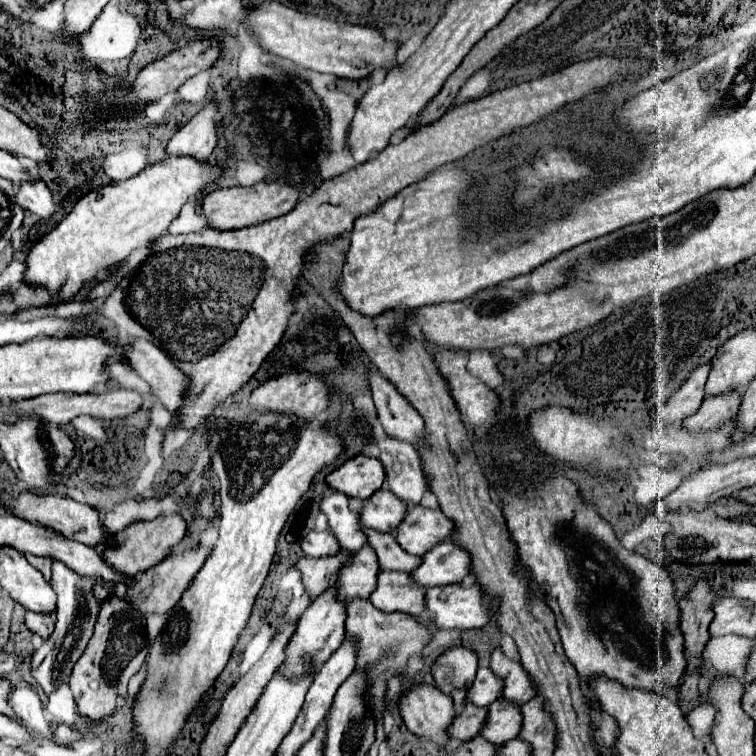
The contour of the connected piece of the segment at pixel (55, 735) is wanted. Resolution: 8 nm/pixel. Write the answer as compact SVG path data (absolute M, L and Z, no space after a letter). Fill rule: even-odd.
M50 724L50 734L52 734L50 742L60 742L60 744L72 744L82 738L80 730L70 728L66 724Z

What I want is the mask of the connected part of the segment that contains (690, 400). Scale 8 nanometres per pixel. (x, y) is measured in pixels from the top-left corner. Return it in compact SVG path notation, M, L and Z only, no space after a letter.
M710 364L698 366L690 374L690 378L682 384L682 388L674 392L662 408L652 408L650 412L658 414L662 422L682 422L684 418L694 414L704 400L704 384L706 384L708 372L710 372Z

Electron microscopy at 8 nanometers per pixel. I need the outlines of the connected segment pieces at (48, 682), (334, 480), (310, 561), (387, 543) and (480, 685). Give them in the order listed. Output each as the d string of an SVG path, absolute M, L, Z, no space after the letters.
M52 558L52 588L58 594L58 610L56 610L56 628L54 634L44 640L44 644L32 656L32 674L42 686L46 694L54 692L64 680L68 680L74 664L86 650L88 640L92 638L92 630L98 618L100 602L94 596L94 580L88 576L76 574L64 562Z
M364 454L344 462L332 474L326 476L328 486L338 492L344 492L350 498L370 498L376 490L380 490L386 480L386 472L380 460L368 458Z
M340 550L340 554L334 554L332 558L300 558L296 568L302 572L306 592L320 596L326 588L334 586L336 570L340 570L340 566L348 562L348 558L352 558L352 554L348 554L346 550Z
M364 530L368 534L368 544L376 550L378 562L382 570L398 570L398 572L412 572L420 566L420 556L412 556L400 548L394 534L384 534L376 530Z
M478 668L476 680L468 690L468 702L476 706L488 706L500 698L502 690L504 686L500 678L496 678L496 674L490 668Z

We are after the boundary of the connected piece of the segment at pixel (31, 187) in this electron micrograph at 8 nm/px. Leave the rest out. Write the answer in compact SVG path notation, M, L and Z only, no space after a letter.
M44 182L38 184L24 184L18 192L18 204L34 214L38 214L42 220L48 220L56 208L52 200L52 192Z

